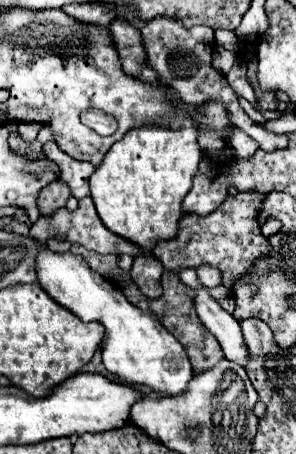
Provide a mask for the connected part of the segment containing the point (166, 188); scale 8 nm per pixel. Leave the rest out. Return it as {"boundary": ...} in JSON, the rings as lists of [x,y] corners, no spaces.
{"boundary":[[[148,62],[142,64],[138,80],[144,84],[164,86],[168,90],[170,106],[184,114],[182,126],[170,128],[144,124],[128,130],[124,138],[112,144],[112,148],[104,154],[100,166],[96,166],[94,174],[90,176],[90,190],[102,224],[114,234],[124,236],[144,250],[150,250],[156,240],[176,236],[178,220],[182,218],[180,204],[192,186],[192,176],[198,170],[202,150],[196,142],[198,128],[194,126],[194,120],[190,120],[190,114],[184,112],[186,104],[172,88],[160,82],[158,72]]]}

